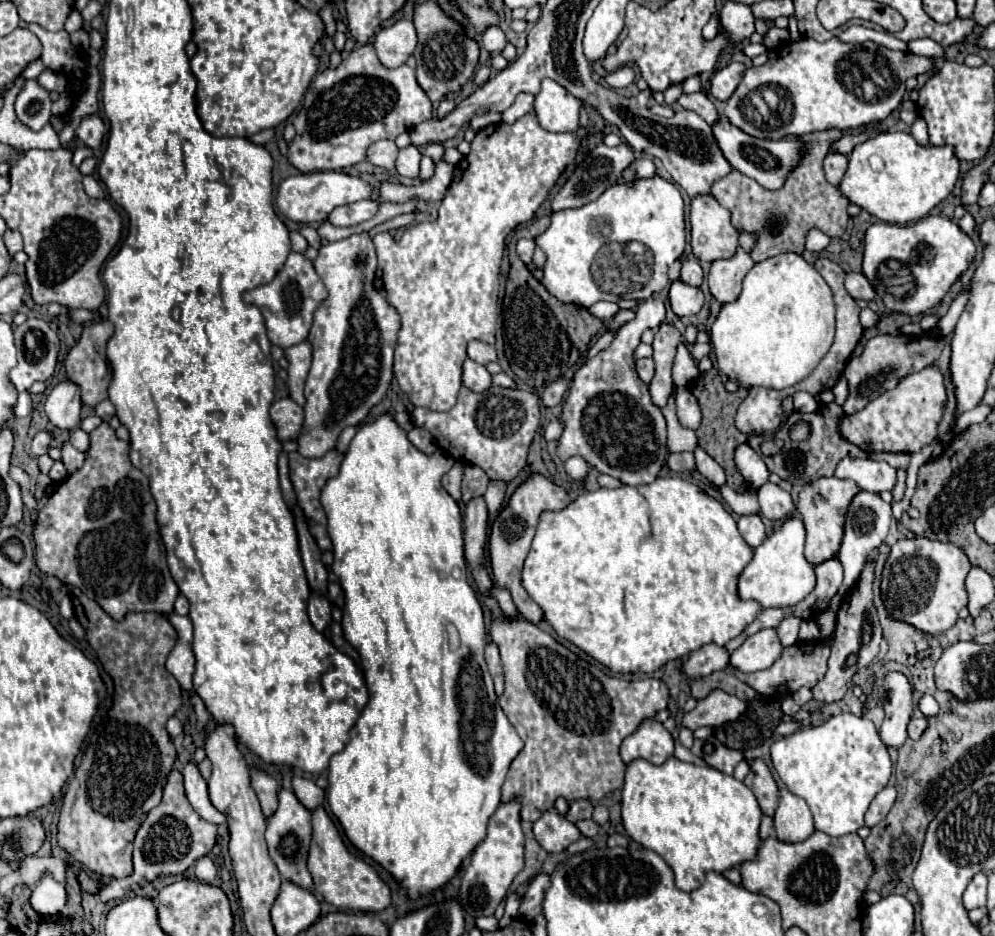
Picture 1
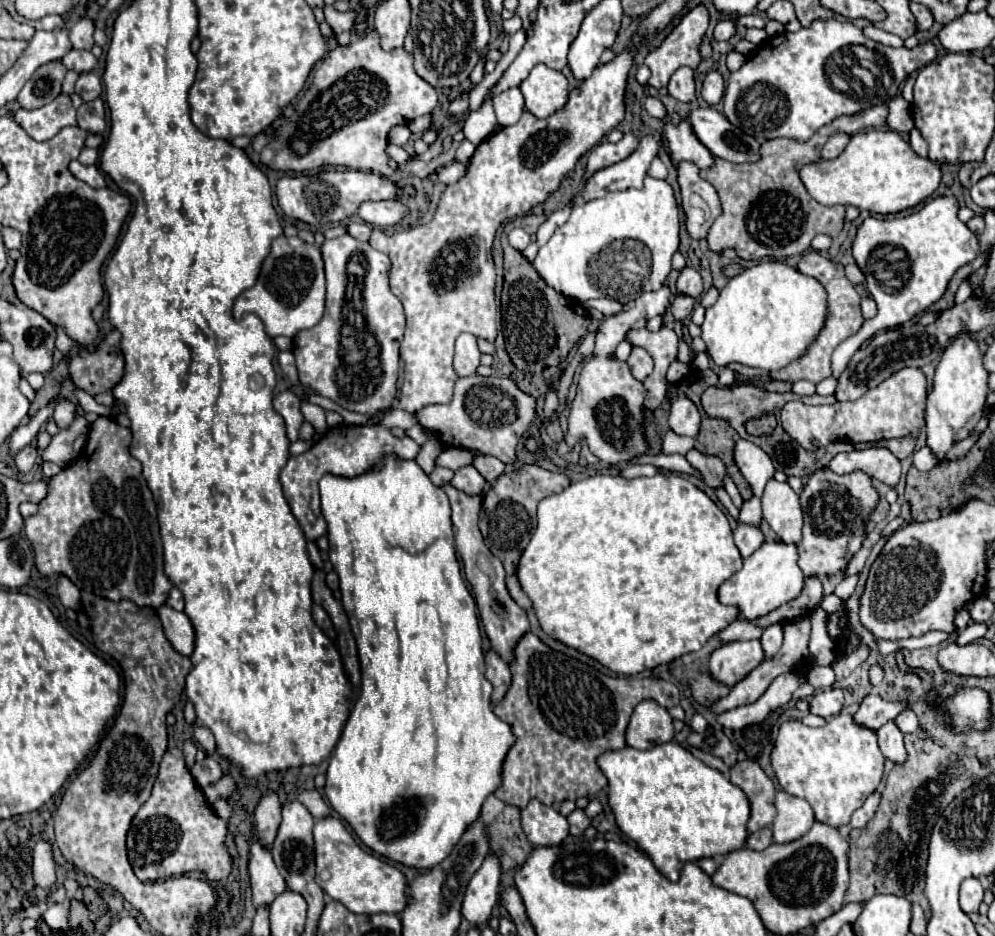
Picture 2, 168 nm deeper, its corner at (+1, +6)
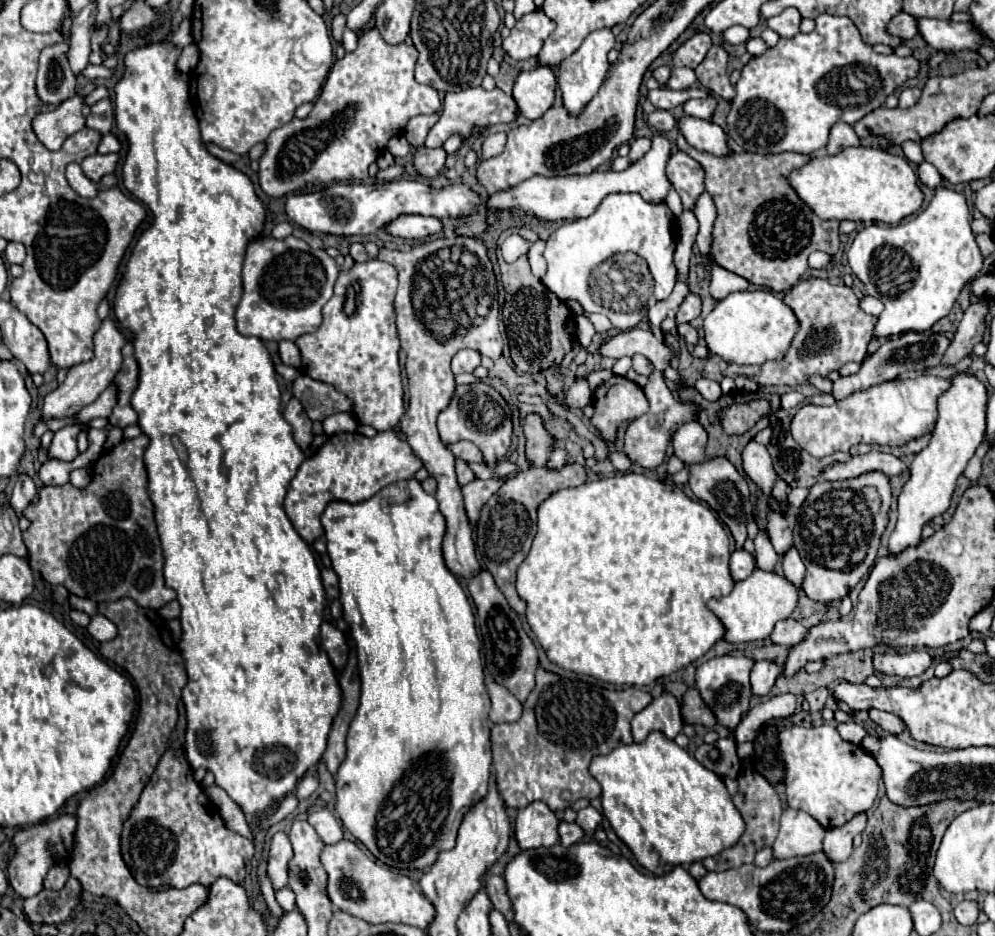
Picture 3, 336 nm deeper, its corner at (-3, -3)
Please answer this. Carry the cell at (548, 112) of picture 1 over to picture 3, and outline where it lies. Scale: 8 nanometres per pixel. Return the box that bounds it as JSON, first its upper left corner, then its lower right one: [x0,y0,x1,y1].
[512,67,556,121]

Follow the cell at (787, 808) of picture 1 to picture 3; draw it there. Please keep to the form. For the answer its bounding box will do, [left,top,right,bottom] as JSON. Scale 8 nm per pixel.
[772,809,824,859]

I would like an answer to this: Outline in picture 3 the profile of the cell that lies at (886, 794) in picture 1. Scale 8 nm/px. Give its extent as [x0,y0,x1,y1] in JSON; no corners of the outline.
[824,813,868,863]

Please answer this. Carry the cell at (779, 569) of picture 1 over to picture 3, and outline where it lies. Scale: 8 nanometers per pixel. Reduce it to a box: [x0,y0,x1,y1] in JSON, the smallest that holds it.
[708,567,800,643]

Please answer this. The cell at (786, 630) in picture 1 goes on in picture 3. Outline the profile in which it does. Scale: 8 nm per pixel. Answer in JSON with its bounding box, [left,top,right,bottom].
[750,659,782,695]

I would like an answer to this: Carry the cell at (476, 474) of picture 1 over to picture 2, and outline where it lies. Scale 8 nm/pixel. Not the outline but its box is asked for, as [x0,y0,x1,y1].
[436,448,472,470]

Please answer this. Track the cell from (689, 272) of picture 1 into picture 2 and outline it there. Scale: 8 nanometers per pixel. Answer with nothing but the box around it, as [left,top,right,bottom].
[676,268,702,300]

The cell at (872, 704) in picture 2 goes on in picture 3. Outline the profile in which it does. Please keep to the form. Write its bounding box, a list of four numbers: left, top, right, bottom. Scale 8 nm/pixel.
[836,721,870,745]

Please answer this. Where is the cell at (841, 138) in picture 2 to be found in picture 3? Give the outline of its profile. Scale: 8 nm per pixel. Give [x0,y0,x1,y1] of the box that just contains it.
[826,123,860,155]

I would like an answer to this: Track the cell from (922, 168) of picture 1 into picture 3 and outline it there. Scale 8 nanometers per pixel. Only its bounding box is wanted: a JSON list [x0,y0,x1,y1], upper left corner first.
[790,145,924,225]

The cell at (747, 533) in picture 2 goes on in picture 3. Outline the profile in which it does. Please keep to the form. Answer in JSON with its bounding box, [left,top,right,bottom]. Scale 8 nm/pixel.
[730,549,756,581]

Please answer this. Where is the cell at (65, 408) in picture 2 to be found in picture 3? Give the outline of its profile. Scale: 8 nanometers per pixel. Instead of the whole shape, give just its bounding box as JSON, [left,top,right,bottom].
[48,423,82,461]

